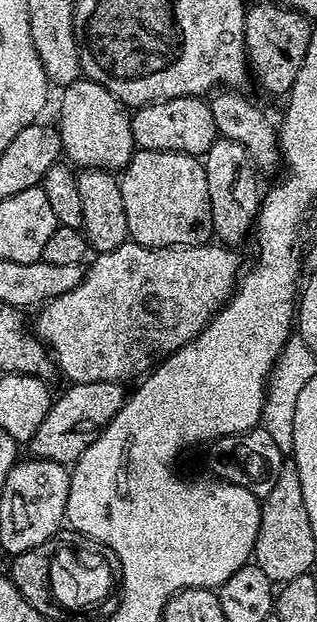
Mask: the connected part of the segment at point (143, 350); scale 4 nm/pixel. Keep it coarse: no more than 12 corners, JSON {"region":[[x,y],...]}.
{"region":[[218,242],[99,252],[32,328],[70,384],[192,342],[243,271]]}

